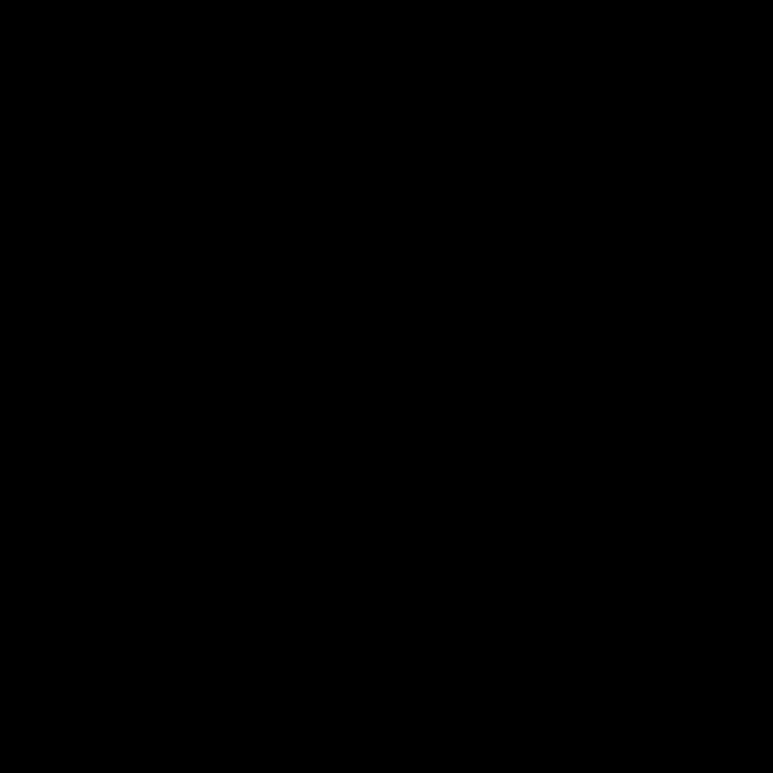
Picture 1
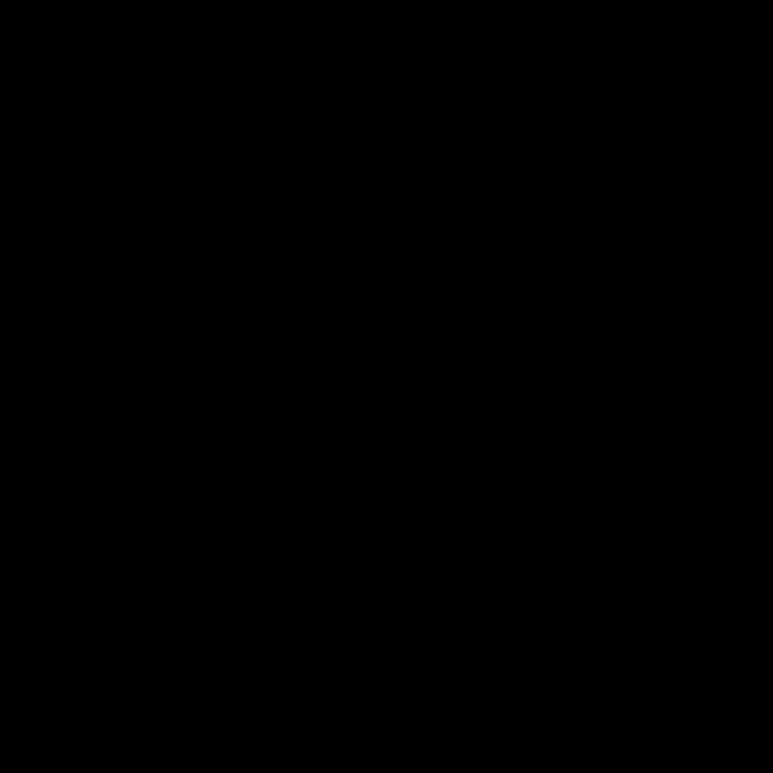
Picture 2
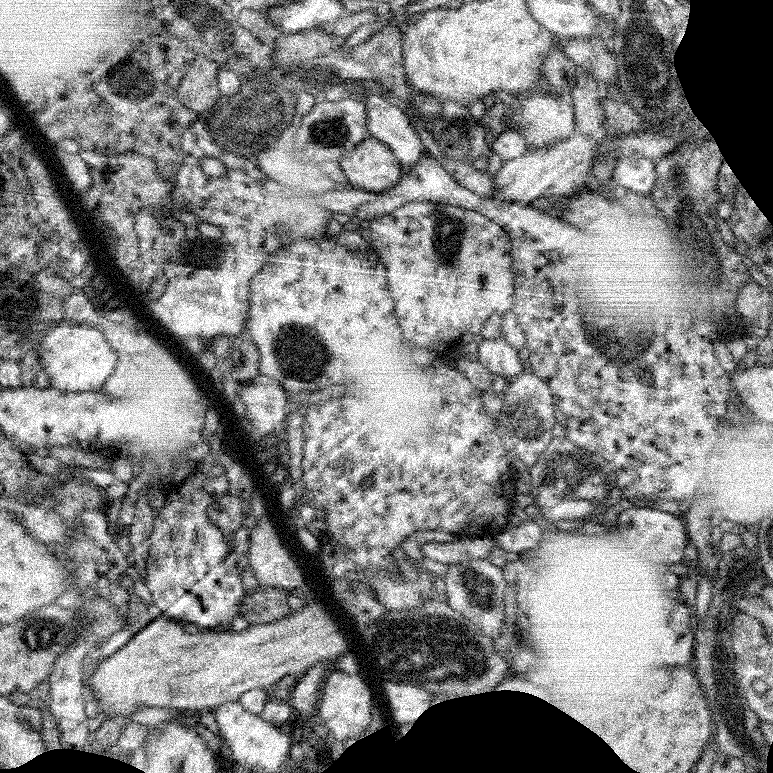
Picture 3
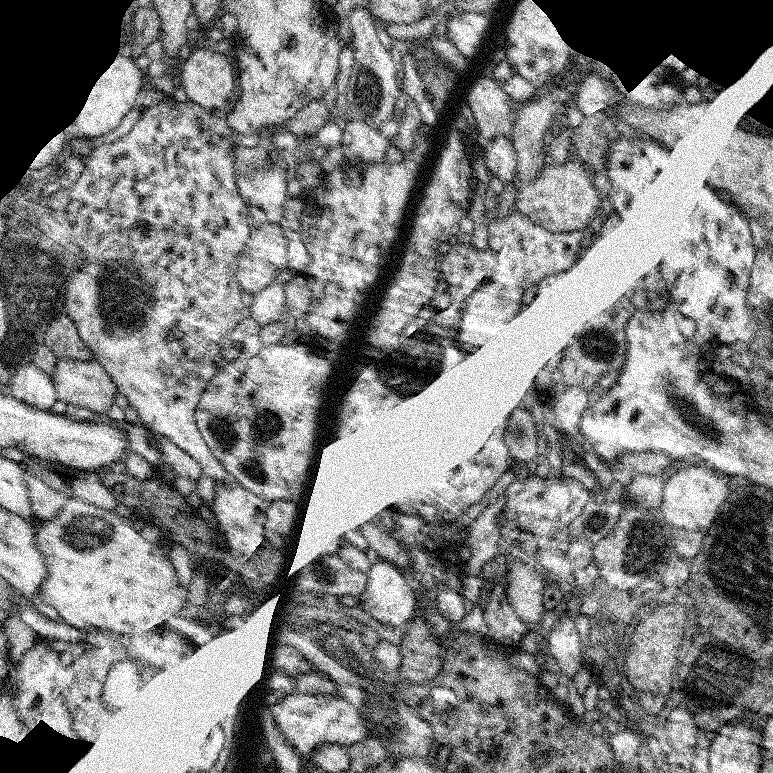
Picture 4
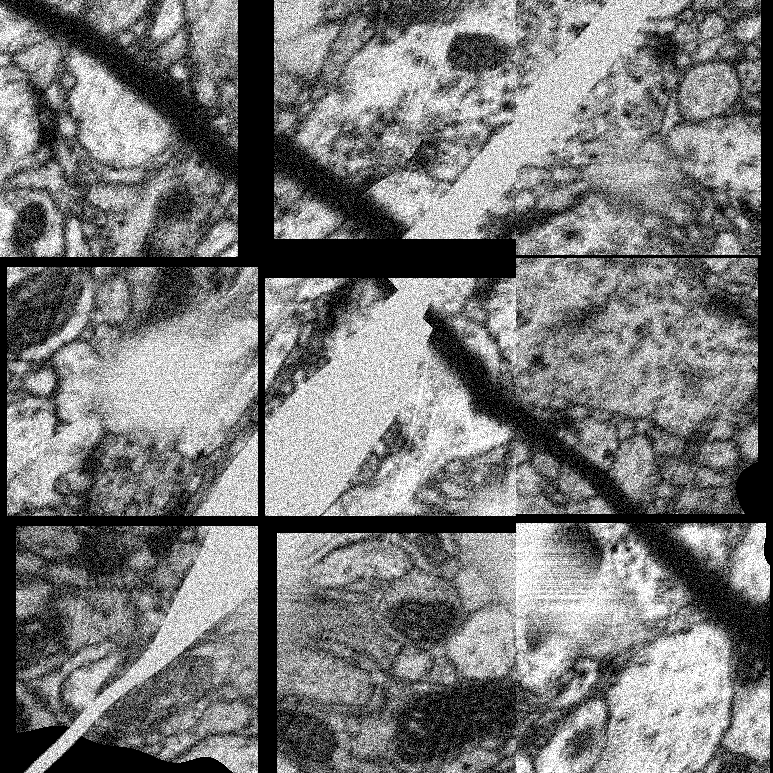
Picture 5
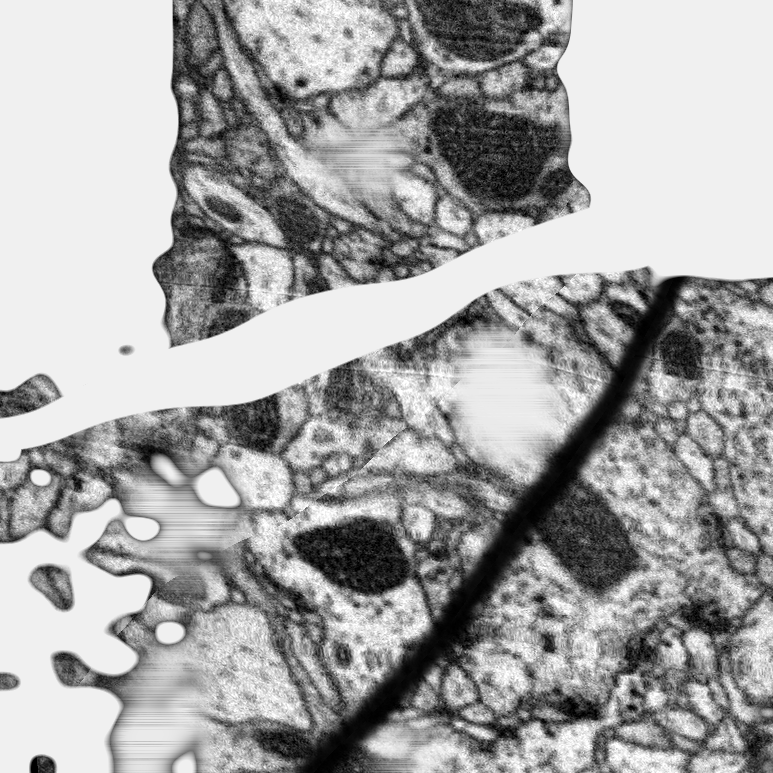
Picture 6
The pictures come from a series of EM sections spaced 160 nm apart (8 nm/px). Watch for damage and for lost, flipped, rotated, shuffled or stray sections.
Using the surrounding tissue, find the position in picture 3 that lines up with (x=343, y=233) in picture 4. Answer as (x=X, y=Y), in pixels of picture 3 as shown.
(x=469, y=471)

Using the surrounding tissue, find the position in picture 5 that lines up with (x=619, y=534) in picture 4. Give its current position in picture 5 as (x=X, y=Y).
(x=438, y=596)

